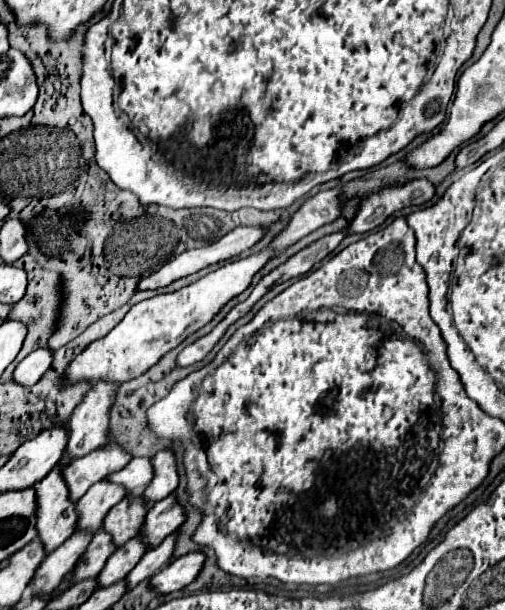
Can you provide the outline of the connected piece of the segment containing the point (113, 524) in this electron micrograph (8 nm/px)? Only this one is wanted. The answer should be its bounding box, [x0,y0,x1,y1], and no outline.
[103,493,147,547]

